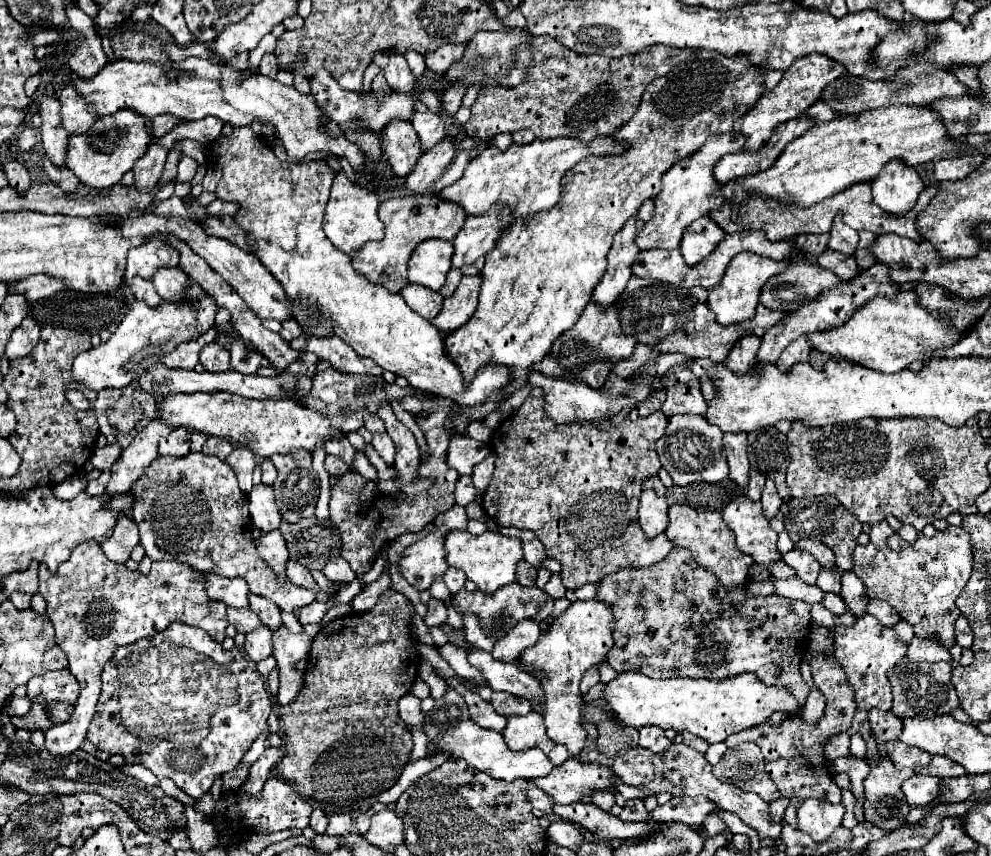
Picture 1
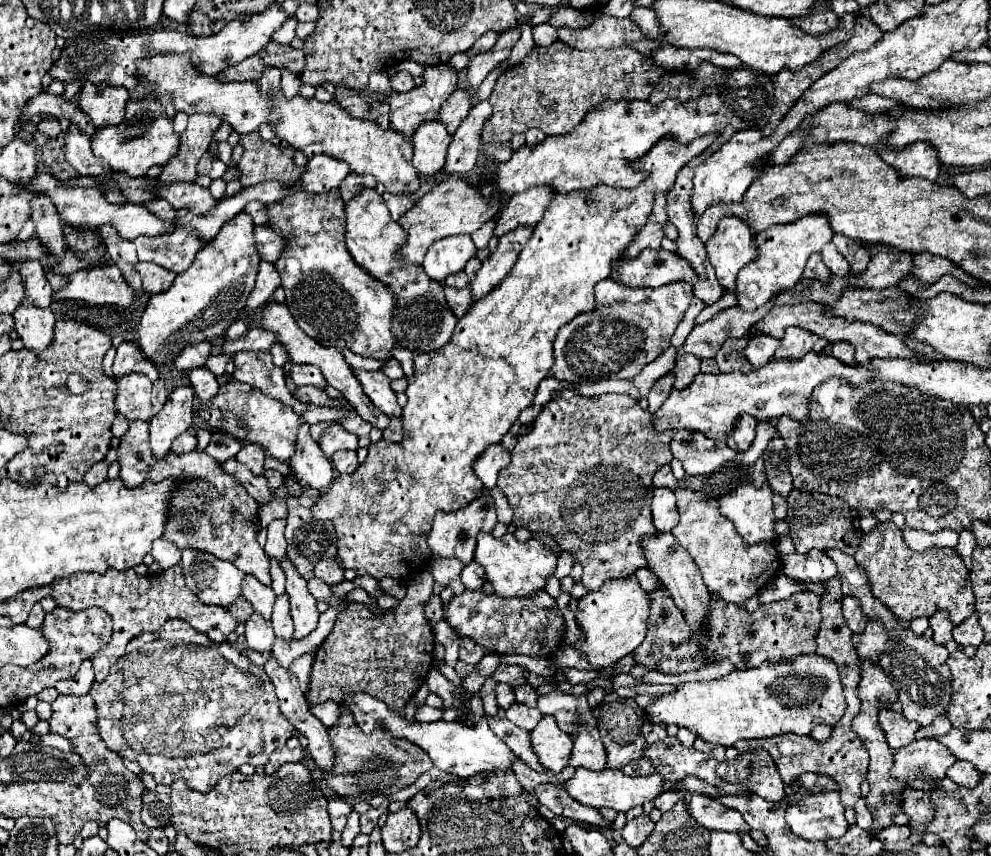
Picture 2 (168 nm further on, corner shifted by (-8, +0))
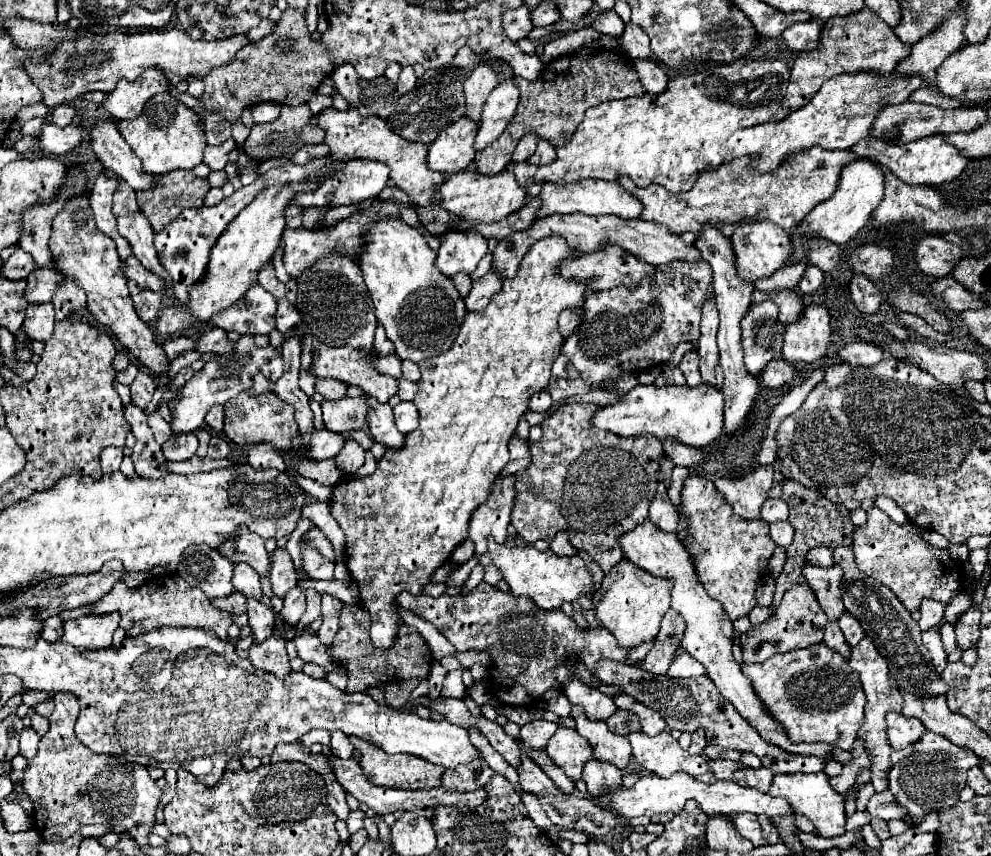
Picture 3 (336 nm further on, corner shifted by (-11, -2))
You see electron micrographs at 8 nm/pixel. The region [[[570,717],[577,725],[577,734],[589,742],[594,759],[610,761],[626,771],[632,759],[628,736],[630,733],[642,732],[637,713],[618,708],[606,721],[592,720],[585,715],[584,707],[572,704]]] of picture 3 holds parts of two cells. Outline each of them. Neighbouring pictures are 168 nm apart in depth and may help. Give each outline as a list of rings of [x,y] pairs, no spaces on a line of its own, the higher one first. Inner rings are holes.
[[[571,705],[570,717],[577,725],[577,734],[589,742],[594,759],[610,761],[626,771],[632,759],[632,748],[628,737],[611,732],[606,721],[589,719],[581,705]]]
[[[616,709],[615,713],[608,717],[606,723],[611,732],[622,737],[628,737],[630,733],[642,732],[642,726],[637,713],[626,709]]]

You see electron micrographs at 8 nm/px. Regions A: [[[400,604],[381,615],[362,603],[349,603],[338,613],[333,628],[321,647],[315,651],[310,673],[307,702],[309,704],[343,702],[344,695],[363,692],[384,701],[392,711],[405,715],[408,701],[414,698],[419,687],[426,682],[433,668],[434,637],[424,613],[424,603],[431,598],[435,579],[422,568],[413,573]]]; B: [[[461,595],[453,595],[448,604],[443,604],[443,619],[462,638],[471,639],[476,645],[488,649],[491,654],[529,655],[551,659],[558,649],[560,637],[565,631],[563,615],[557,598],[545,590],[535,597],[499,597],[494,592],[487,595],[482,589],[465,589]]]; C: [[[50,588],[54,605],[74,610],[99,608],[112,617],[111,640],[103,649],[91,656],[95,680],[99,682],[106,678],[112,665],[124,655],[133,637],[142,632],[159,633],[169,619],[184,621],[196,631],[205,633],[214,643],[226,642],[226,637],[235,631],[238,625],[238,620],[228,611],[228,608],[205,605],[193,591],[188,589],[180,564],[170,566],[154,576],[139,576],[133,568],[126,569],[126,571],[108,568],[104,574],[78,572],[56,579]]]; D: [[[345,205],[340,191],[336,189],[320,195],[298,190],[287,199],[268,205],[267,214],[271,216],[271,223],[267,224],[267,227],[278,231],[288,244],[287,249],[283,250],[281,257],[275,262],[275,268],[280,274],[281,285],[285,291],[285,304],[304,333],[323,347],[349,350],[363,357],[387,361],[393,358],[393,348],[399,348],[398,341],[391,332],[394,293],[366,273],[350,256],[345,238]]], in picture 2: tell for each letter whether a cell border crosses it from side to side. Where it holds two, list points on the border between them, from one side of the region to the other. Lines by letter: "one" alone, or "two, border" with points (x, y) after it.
A: one
B: one
C: one
D: one

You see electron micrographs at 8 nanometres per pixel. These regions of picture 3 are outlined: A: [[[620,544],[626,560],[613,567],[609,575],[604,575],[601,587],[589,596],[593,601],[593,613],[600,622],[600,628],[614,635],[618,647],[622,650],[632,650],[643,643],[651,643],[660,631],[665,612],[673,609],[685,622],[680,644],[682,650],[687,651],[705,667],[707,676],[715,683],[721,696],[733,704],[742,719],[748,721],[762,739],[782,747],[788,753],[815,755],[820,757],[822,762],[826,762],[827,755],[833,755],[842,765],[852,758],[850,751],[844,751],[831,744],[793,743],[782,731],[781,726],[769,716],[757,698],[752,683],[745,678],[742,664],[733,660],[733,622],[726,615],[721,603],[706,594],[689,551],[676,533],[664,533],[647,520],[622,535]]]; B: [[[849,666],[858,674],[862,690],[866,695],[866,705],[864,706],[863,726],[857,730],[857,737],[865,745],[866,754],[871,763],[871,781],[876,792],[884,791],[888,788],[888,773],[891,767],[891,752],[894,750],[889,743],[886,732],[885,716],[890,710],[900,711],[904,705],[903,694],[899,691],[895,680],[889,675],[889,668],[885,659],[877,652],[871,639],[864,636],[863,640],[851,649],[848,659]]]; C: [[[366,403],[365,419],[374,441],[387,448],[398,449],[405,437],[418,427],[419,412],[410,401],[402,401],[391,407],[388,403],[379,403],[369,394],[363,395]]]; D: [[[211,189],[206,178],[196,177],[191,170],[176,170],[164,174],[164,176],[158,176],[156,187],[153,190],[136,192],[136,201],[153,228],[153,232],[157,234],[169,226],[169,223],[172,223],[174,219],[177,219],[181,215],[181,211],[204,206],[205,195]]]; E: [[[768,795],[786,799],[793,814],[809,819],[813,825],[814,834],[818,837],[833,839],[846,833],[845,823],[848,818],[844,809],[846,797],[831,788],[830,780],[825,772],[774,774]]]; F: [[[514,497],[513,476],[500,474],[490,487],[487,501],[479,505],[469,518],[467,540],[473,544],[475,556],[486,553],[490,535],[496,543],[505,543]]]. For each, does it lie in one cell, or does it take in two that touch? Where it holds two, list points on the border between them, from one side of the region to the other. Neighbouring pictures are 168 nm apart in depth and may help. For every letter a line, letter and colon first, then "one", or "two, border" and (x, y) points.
A: two, border (626, 560), (654, 576), (667, 578), (673, 584), (670, 590), (671, 608)
B: one
C: two, border (392, 408), (393, 422), (396, 428), (405, 436)
D: one
E: one
F: one

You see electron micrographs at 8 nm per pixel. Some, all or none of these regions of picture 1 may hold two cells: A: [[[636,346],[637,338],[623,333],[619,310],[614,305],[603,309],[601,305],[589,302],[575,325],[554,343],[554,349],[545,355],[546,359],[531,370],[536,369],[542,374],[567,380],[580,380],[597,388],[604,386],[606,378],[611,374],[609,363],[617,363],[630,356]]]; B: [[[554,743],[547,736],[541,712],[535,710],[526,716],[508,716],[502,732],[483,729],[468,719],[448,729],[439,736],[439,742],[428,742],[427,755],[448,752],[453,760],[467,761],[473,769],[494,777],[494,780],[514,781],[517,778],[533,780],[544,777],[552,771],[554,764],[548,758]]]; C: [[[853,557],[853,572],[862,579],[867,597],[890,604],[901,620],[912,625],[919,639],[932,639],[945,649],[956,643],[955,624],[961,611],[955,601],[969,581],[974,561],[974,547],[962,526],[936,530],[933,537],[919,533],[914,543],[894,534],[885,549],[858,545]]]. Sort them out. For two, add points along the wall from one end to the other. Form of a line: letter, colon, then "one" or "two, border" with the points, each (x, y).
A: one
B: two, border (501, 732), (505, 744), (513, 750), (538, 747), (547, 754)
C: one

